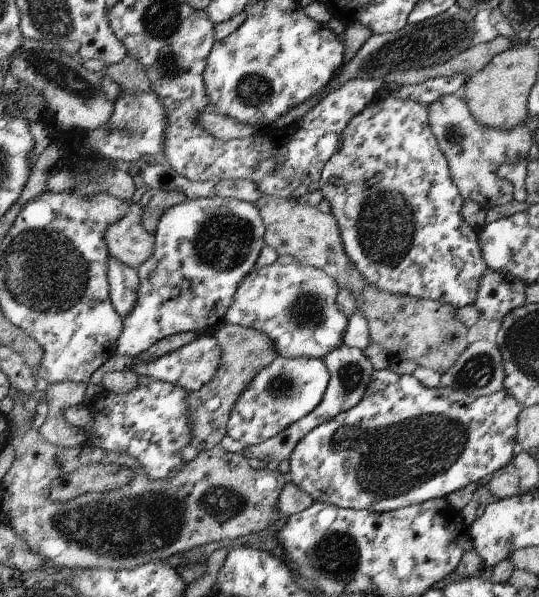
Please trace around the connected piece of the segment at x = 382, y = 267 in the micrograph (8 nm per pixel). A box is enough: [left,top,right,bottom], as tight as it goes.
[320,94,487,306]

